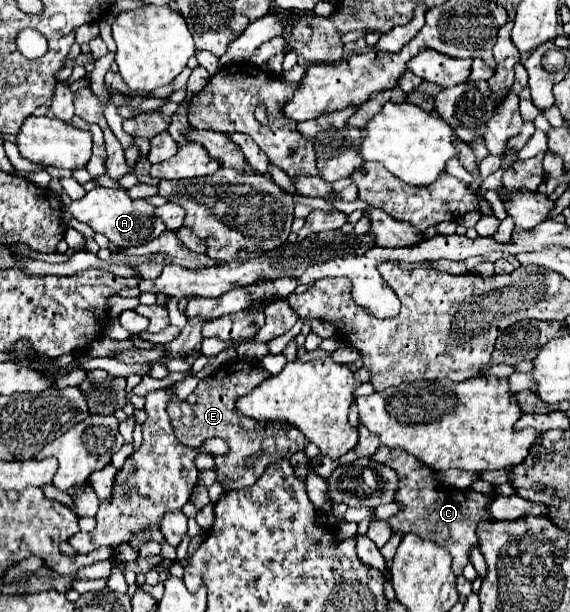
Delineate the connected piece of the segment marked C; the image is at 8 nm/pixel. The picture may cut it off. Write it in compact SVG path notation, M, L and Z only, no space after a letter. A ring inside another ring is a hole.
M379 447L371 459L385 463L399 473L401 483L399 483L399 491L395 493L395 501L401 505L401 511L389 519L391 527L401 533L413 531L421 539L429 539L429 541L441 545L443 549L447 549L449 555L453 557L453 573L461 575L463 567L469 563L469 549L471 549L471 545L477 543L477 539L475 539L477 523L491 519L491 515L487 513L489 495L475 493L471 489L459 491L459 489L439 485L431 477L429 467L425 467L421 461L417 461L415 457L411 457L399 449Z

